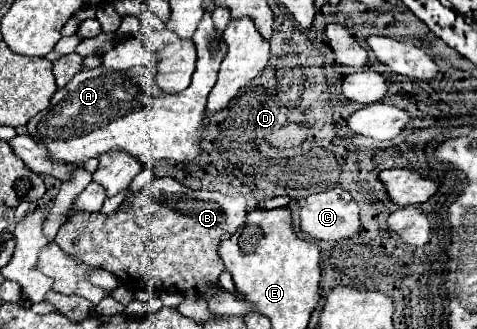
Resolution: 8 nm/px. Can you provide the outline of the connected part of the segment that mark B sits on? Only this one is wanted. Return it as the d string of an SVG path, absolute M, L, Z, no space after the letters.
M172 177L154 179L136 199L114 215L82 213L64 223L56 243L64 253L80 263L104 267L122 281L148 281L160 291L178 291L184 297L206 297L216 287L224 263L218 247L246 219L246 199L242 195L222 195L214 191L194 191Z

